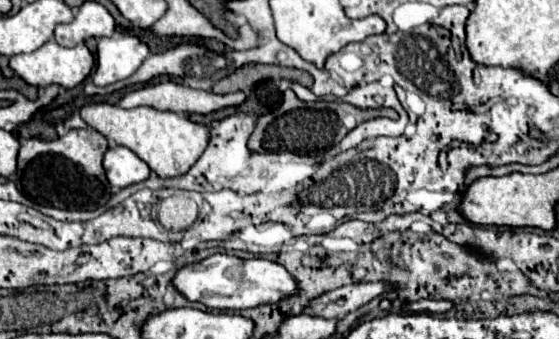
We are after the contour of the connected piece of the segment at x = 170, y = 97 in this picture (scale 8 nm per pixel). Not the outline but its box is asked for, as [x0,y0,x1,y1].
[120,81,246,113]

